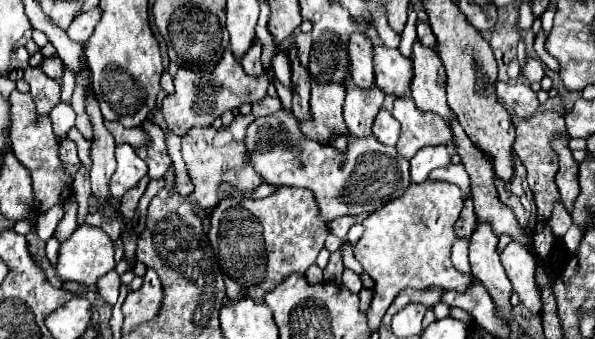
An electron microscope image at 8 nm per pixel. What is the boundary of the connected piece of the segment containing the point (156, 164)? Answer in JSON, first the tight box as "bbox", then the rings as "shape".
{"bbox":[137,122,171,178],"shape":[[[151,122],[141,124],[141,128],[151,138],[151,144],[139,148],[137,154],[147,162],[149,178],[163,178],[163,172],[167,172],[167,168],[171,164],[171,158],[169,158],[167,148],[165,148],[165,134],[159,126],[155,126]]]}

